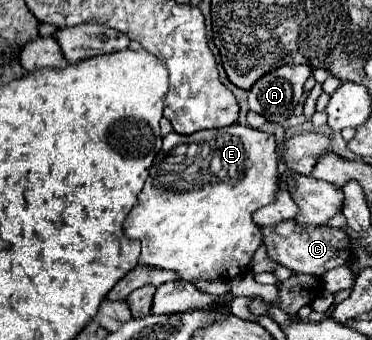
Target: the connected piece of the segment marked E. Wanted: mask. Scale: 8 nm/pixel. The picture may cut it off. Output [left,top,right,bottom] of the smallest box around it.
[125,123,281,281]

